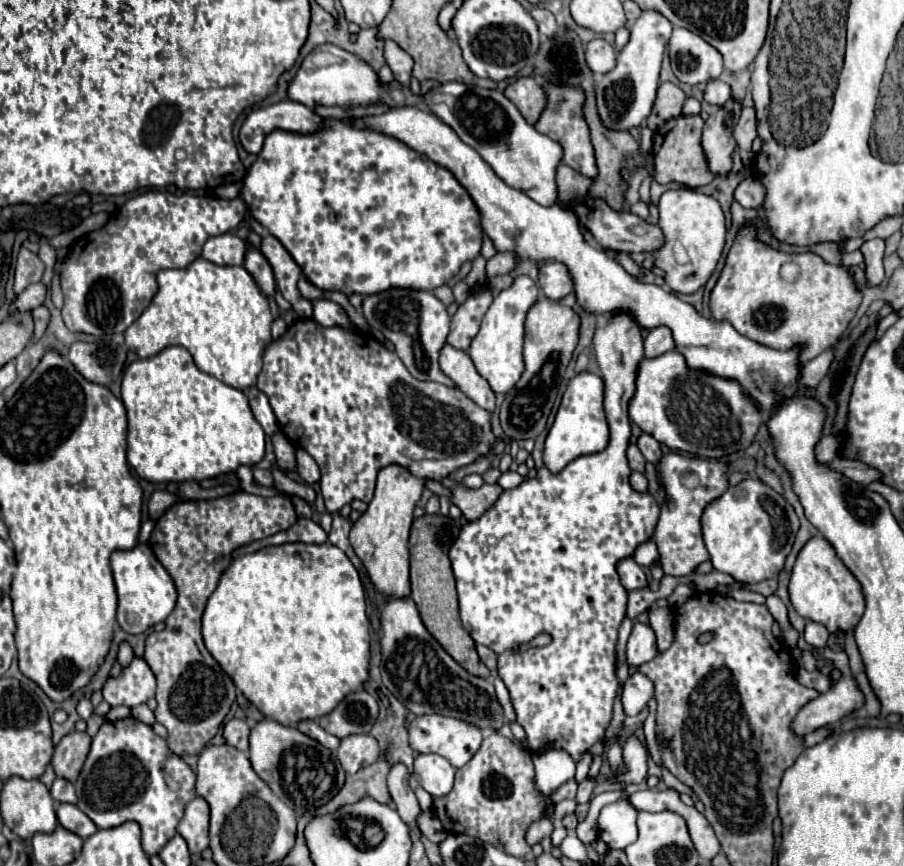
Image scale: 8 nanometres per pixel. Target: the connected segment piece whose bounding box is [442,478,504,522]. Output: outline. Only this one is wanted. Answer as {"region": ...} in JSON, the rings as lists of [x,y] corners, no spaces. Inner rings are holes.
{"region":[[[446,478],[442,484],[452,488],[454,504],[462,510],[462,514],[470,522],[478,520],[498,500],[500,492],[504,492],[504,488],[500,484],[484,484],[478,490],[468,490],[462,484],[454,484],[452,478]]]}

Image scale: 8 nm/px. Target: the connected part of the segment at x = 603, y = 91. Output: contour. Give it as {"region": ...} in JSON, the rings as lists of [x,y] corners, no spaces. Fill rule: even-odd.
{"region":[[[644,10],[640,18],[636,18],[628,26],[628,30],[630,30],[630,40],[618,54],[614,70],[606,72],[600,78],[600,84],[596,86],[598,114],[604,126],[612,130],[630,130],[634,126],[640,126],[648,118],[656,98],[662,56],[672,36],[672,22],[666,16],[660,16],[660,12]]]}

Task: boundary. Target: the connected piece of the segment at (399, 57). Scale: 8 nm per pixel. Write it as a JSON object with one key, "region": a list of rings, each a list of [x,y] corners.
{"region":[[[386,40],[384,46],[384,58],[388,62],[388,66],[394,72],[394,78],[398,82],[402,82],[404,86],[408,86],[410,76],[412,76],[412,58],[394,42],[394,40]]]}

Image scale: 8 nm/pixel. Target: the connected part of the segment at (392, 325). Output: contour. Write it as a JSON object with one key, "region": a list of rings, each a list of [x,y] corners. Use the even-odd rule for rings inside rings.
{"region":[[[392,288],[374,296],[366,296],[362,302],[362,312],[366,322],[380,330],[386,340],[394,344],[398,358],[404,362],[408,372],[418,380],[434,380],[446,386],[454,386],[444,372],[440,372],[438,356],[440,348],[444,348],[448,332],[450,332],[450,316],[446,314],[446,306],[428,290],[402,290]]]}

